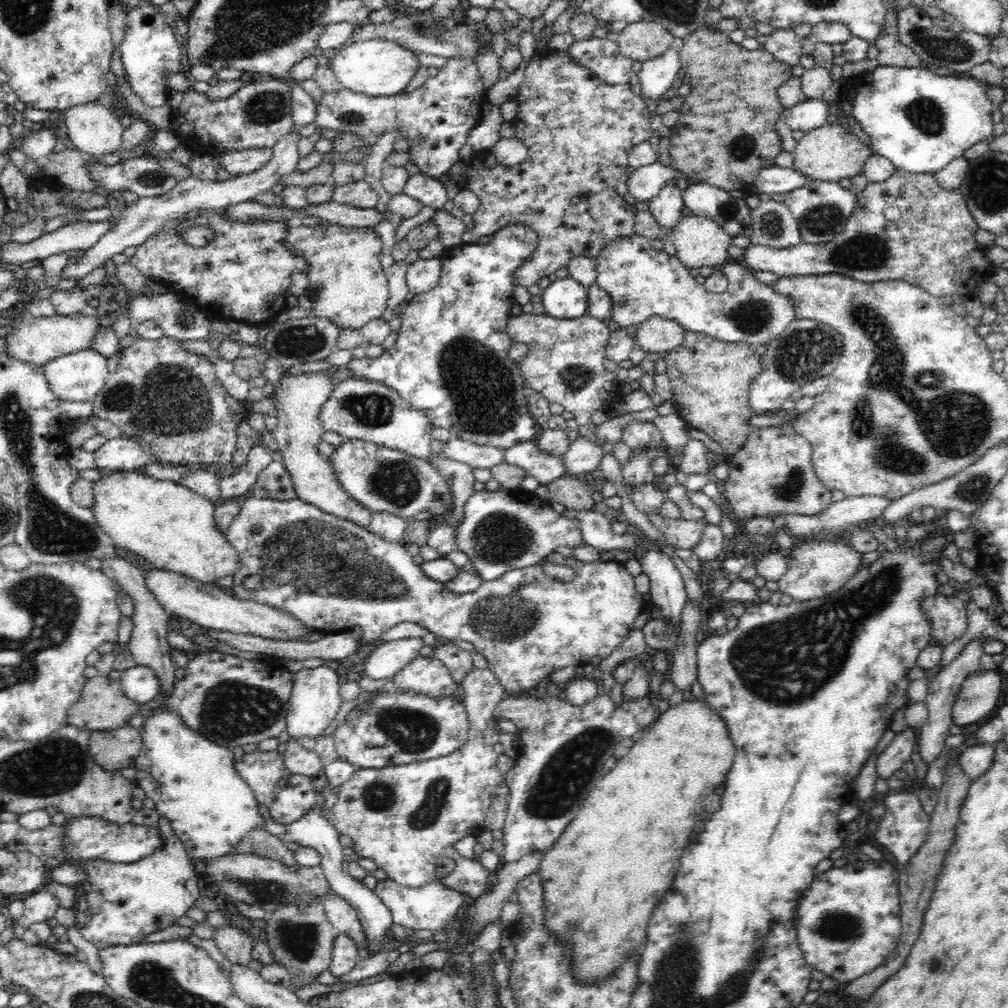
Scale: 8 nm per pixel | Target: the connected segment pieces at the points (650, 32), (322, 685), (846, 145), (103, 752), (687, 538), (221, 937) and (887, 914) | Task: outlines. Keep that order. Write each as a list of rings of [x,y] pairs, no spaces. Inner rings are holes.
[[[633,22],[613,36],[622,56],[644,62],[671,48],[673,34],[657,22]]]
[[[328,666],[319,668],[303,668],[291,676],[291,694],[287,710],[287,730],[291,740],[312,738],[317,740],[324,730],[330,726],[340,708],[342,697],[340,694],[340,680],[338,673]]]
[[[830,122],[807,131],[791,154],[795,158],[793,170],[806,175],[810,181],[839,182],[842,178],[852,178],[863,173],[864,166],[873,152],[852,132],[847,133],[838,122]]]
[[[130,725],[109,732],[92,731],[89,756],[107,771],[120,771],[135,764],[142,746],[139,728]]]
[[[660,515],[652,522],[658,526],[667,544],[673,548],[686,548],[686,550],[690,550],[700,542],[706,524],[705,519],[696,521],[680,518],[676,520],[675,518],[660,518]]]
[[[224,926],[212,938],[216,946],[233,964],[248,966],[252,958],[252,938],[246,936],[240,928]]]
[[[860,858],[827,872],[834,884],[816,884],[814,877],[802,894],[796,910],[798,946],[811,969],[824,972],[838,983],[850,983],[878,968],[900,942],[899,871],[888,862]]]

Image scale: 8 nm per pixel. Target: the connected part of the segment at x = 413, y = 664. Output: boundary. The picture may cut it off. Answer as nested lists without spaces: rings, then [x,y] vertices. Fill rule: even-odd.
[[[419,655],[414,661],[411,661],[400,672],[391,677],[390,684],[392,684],[393,689],[405,689],[409,687],[409,690],[422,691],[422,693],[429,693],[430,695],[436,695],[436,697],[445,695],[454,700],[457,700],[456,690],[461,685],[444,669],[443,663],[432,655],[429,657]]]

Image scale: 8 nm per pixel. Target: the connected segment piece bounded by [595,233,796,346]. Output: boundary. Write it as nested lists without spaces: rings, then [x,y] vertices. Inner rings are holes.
[[[634,233],[610,242],[596,256],[595,285],[610,295],[612,310],[608,319],[620,328],[640,326],[647,318],[659,316],[674,319],[688,332],[704,333],[719,341],[767,346],[796,320],[796,301],[761,282],[742,263],[723,267],[728,286],[724,292],[713,293],[696,282],[676,256],[653,250],[651,241]]]

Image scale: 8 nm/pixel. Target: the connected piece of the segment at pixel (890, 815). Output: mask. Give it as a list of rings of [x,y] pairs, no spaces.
[[[899,790],[888,791],[884,796],[884,811],[878,821],[878,829],[874,836],[878,844],[882,844],[900,865],[906,865],[918,852],[918,849],[926,842],[929,833],[929,816],[921,807],[919,798],[910,792]]]

